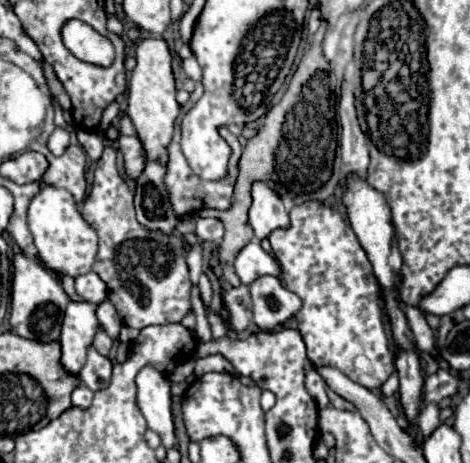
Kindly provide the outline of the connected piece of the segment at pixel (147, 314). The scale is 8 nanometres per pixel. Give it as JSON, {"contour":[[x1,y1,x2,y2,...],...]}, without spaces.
{"contour":[[104,148,102,158,96,162,96,172,94,172,94,182,90,196,82,204,82,216,84,220,96,230,100,244,98,244,98,254,94,262,94,272,106,282,108,286,108,298,116,306,118,316,126,322,126,326,132,328,144,328,148,324,170,324,170,322,180,322,182,316,192,308,190,306,190,278,188,278,188,266,186,266,186,244,180,236,166,236,162,232,150,232,136,220,134,212,134,196,128,190,124,178,120,176,116,168,116,150,114,148]]}

